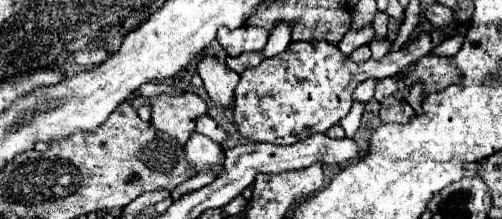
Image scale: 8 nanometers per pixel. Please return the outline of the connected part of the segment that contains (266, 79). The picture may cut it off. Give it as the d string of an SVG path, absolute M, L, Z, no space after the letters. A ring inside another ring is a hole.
M457 24L453 30L419 32L407 46L397 52L385 54L381 60L369 58L367 62L353 62L337 46L329 42L291 42L285 52L263 60L257 68L249 68L241 74L235 90L235 124L241 136L253 142L269 144L295 144L317 132L327 132L337 124L353 104L353 90L367 78L397 76L409 64L431 54L445 38L465 30L465 24Z

